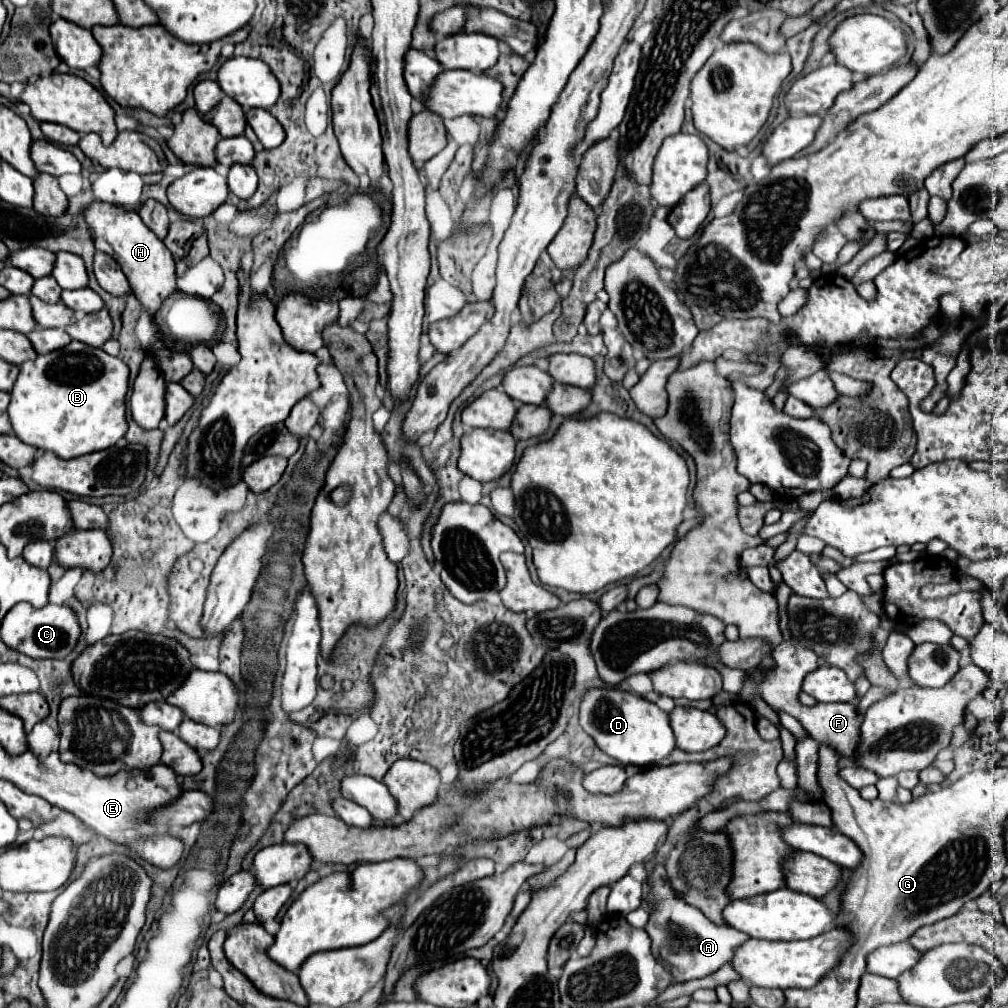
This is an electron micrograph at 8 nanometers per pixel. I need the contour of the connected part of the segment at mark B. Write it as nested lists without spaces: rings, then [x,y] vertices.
[[[71,341],[67,347],[37,355],[33,361],[21,365],[19,379],[11,391],[9,419],[15,435],[43,451],[51,451],[61,459],[75,459],[87,453],[103,451],[113,447],[127,433],[127,407],[125,395],[129,389],[129,367],[119,359],[107,355],[103,349],[85,345],[81,341]]]

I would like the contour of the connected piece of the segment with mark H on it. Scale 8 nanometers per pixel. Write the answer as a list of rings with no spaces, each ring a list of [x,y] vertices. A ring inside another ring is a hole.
[[[91,203],[85,209],[85,219],[89,223],[89,227],[93,229],[93,237],[95,237],[95,247],[101,253],[107,253],[109,257],[113,257],[121,271],[125,273],[133,295],[137,297],[137,301],[147,307],[149,315],[151,315],[151,323],[155,327],[155,339],[161,341],[161,333],[159,333],[159,325],[155,323],[155,313],[159,311],[163,299],[167,299],[169,295],[177,293],[177,275],[175,275],[175,261],[169,253],[169,249],[165,247],[165,243],[141,221],[141,217],[137,213],[129,213],[119,205],[113,203]]]

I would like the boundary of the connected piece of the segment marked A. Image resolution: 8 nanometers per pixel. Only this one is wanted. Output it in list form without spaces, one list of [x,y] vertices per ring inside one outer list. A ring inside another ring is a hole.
[[[661,863],[655,867],[655,871],[651,871],[651,879],[647,879],[645,905],[649,911],[645,929],[651,937],[651,951],[653,957],[671,973],[671,985],[703,979],[715,973],[721,965],[731,961],[733,949],[749,939],[749,935],[737,929],[711,923],[697,907],[683,903],[683,899],[679,899],[671,887],[667,887],[667,871],[663,871]]]

